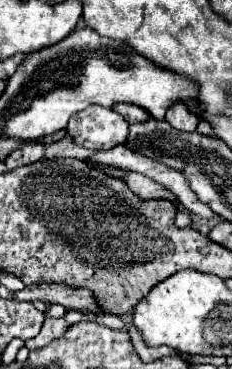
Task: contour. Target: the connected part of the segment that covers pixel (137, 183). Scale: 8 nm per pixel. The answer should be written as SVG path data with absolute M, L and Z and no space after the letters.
M129 171L123 181L125 181L139 197L143 197L143 199L169 199L169 201L173 201L175 205L179 205L177 197L175 197L171 191L167 191L163 185L151 181L149 177L145 177L145 175L141 175L141 173Z

